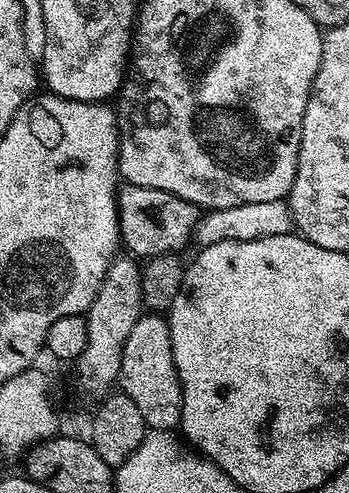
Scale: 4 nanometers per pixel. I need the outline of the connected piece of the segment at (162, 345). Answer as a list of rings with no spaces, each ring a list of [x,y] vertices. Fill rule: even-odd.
[[[144,314],[138,322],[134,322],[134,331],[130,338],[126,338],[126,346],[122,354],[122,366],[118,377],[119,391],[124,392],[142,410],[142,418],[148,428],[162,428],[172,430],[180,423],[180,411],[182,410],[182,386],[178,378],[178,370],[174,366],[174,350],[170,342],[170,330],[168,321],[160,314]]]

